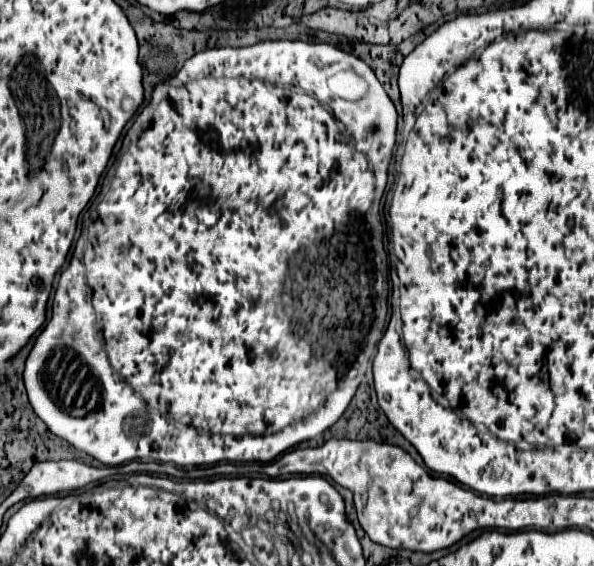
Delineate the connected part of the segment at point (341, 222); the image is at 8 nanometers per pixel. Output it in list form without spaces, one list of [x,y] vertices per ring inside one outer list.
[[[271,40],[271,42],[257,42],[253,46],[245,48],[213,48],[205,52],[197,52],[191,56],[183,68],[167,82],[161,82],[153,88],[153,92],[159,90],[159,96],[155,106],[151,102],[143,112],[135,118],[135,124],[129,128],[125,140],[127,146],[123,148],[123,154],[119,158],[119,166],[115,170],[115,176],[111,180],[111,188],[97,204],[95,212],[91,214],[91,222],[87,224],[87,242],[83,246],[85,254],[85,270],[81,270],[81,264],[75,264],[75,256],[71,260],[71,266],[61,272],[53,301],[53,312],[47,326],[37,336],[31,354],[25,364],[23,380],[29,394],[29,402],[35,410],[35,414],[47,424],[51,432],[55,432],[59,438],[67,440],[77,450],[93,456],[95,460],[117,466],[131,460],[153,460],[153,462],[171,462],[175,466],[209,466],[217,462],[271,462],[281,452],[297,446],[299,442],[311,440],[319,434],[323,434],[329,426],[333,426],[343,412],[347,410],[351,398],[357,392],[357,386],[365,378],[365,372],[375,356],[377,344],[385,330],[385,318],[387,318],[387,294],[389,294],[389,266],[387,266],[387,252],[383,244],[383,224],[379,218],[379,210],[375,208],[375,188],[384,191],[388,182],[389,164],[391,164],[391,152],[396,145],[397,136],[397,110],[387,92],[383,90],[383,84],[377,80],[375,72],[357,56],[333,46],[333,44],[309,44],[303,40]]]

